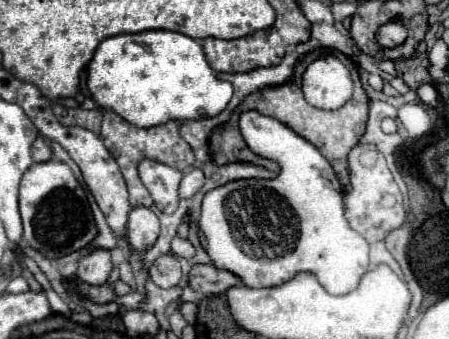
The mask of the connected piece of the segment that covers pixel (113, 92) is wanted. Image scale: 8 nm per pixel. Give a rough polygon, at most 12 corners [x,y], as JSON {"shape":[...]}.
{"shape":[[105,38],[87,86],[139,128],[217,116],[233,96],[203,44]]}

